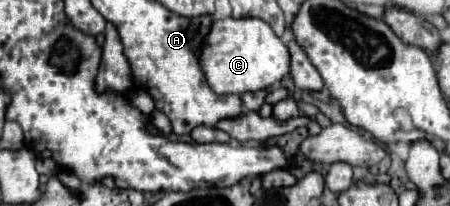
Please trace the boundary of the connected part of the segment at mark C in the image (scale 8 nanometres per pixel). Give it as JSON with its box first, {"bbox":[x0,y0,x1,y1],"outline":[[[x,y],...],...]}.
{"bbox":[201,18,289,94],"outline":[[[259,18],[215,20],[201,50],[201,68],[215,94],[243,94],[267,90],[289,74],[289,48],[275,36],[271,26]]]}

